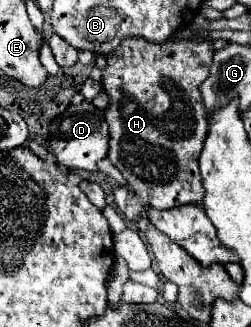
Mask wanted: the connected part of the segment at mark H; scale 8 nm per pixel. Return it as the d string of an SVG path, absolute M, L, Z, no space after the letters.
M194 31L192 39L168 41L168 43L150 43L142 37L126 37L106 59L108 65L102 71L104 93L110 97L110 103L104 111L108 121L108 159L118 167L128 185L134 189L138 199L154 209L172 209L188 203L202 203L204 185L200 185L200 169L196 157L200 155L204 137L208 133L206 109L200 95L200 85L210 73L214 47L206 39L208 31Z

